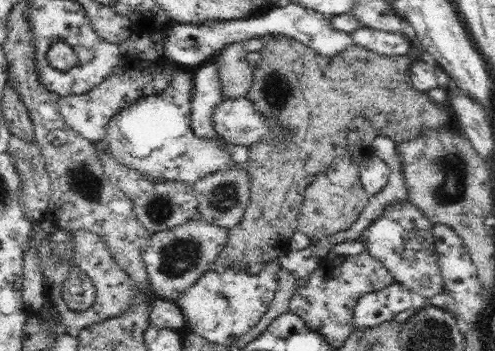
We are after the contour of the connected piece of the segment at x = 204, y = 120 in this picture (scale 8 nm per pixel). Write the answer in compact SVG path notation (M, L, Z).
M216 61L210 62L204 67L198 66L197 70L193 75L193 95L190 104L191 118L190 125L193 134L196 134L199 138L204 138L205 140L211 140L218 136L217 131L213 128L211 124L211 117L214 113L215 107L225 100L223 97L223 91L221 91L220 80L217 72Z

